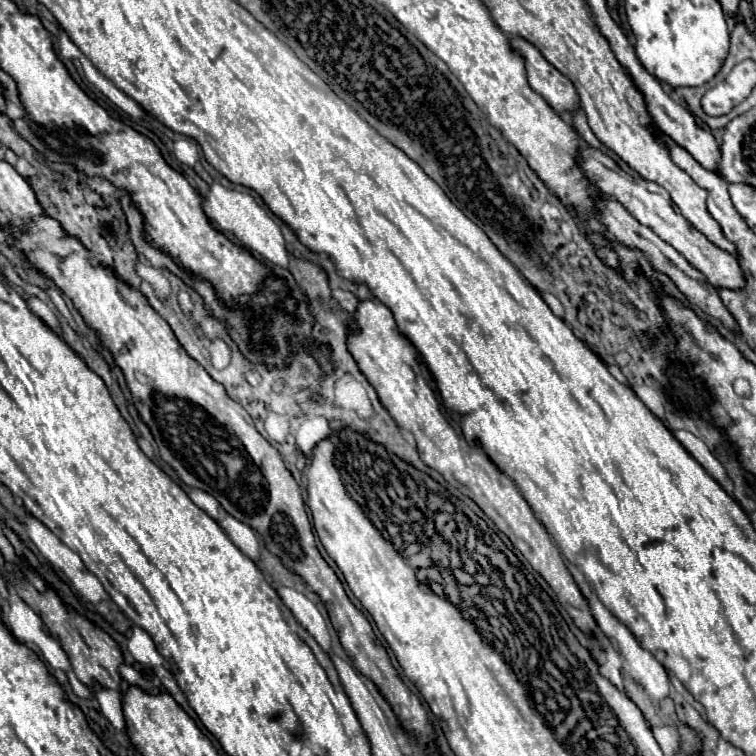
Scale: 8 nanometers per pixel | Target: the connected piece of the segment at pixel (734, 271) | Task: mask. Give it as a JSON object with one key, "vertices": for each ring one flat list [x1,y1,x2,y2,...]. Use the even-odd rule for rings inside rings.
{"vertices":[[584,145,582,147,582,165,590,169,590,173,598,173,598,185,602,185,602,193,614,197,620,201,630,215,634,215,642,225,650,227,658,237,662,237,668,245,672,245,680,255,690,261,704,277,706,281,716,289,730,289,730,291,742,291,746,287,746,275,738,263,738,259,722,249,718,249,714,243,706,239,704,233,696,231,678,211,678,207,670,201,670,195,656,183,650,183,646,179,632,179,628,173,624,173,608,155]]}

